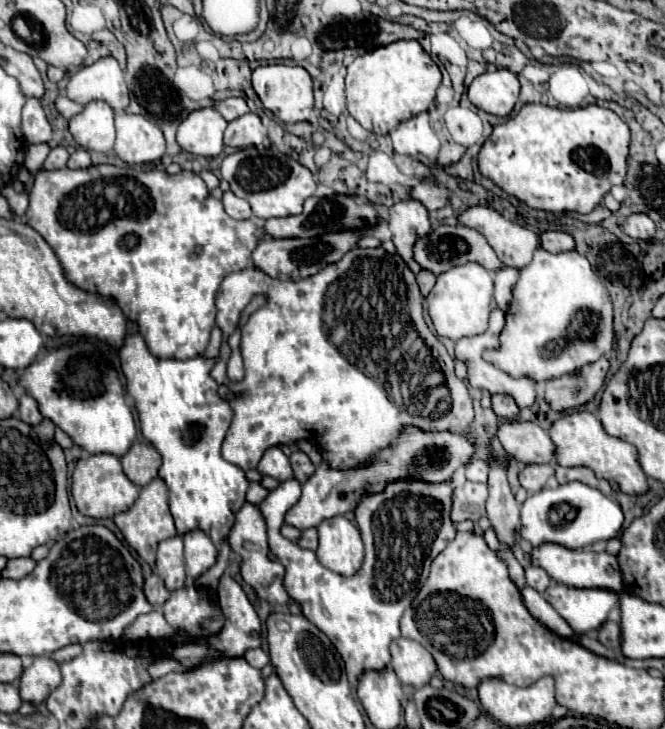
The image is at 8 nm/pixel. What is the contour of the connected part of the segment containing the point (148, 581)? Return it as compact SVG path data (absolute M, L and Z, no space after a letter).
M153 572L149 578L145 578L145 584L143 584L143 592L147 594L147 600L153 604L153 606L161 606L167 598L169 598L169 590L165 588L163 580L161 582L155 582L159 576Z

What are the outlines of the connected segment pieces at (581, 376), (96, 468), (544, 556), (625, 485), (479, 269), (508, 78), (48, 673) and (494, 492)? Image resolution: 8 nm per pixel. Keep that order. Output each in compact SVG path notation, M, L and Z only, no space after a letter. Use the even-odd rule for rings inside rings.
M599 358L573 374L563 374L545 382L543 398L555 412L575 410L585 406L601 390L609 370L607 358Z
M95 454L79 460L71 480L71 496L75 506L89 518L113 518L115 514L129 510L139 496L139 488L123 474L119 458L111 454Z
M541 544L531 550L531 564L543 568L549 578L565 586L607 586L607 590L623 592L623 576L617 564L617 558L607 552L593 552L593 550L569 550L559 544ZM613 568L613 572L607 572Z
M571 412L561 416L549 430L551 440L557 446L557 462L561 466L587 466L591 468L599 478L605 478L609 482L619 484L621 492L629 494L629 496L641 496L649 492L649 484L647 484L647 476L641 470L639 464L639 452L633 444L613 438L609 436L603 426L601 420L597 416L593 416L591 412Z
M467 262L463 266L455 266L449 272L437 276L437 284L427 296L427 304L429 304L427 310L429 310L429 316L439 336L459 340L465 336L483 334L487 330L491 298L493 298L491 274L477 262Z
M509 70L485 72L477 76L469 86L469 100L479 108L495 116L511 114L519 96L519 80Z
M37 656L21 676L21 698L25 702L43 702L61 682L59 664L49 656Z
M491 456L491 472L489 472L489 500L487 500L487 518L505 548L511 548L517 540L519 522L519 506L511 494L507 474L497 464L497 458Z

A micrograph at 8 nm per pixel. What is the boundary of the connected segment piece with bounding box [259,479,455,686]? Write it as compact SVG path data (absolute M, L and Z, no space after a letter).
M290 479L290 483L281 482L275 490L271 490L269 496L259 504L269 528L269 546L271 546L271 552L277 556L277 560L285 566L283 586L287 594L301 606L303 616L309 622L313 622L323 634L327 634L327 638L331 638L331 644L337 648L337 652L345 662L345 670L351 684L357 686L357 680L365 670L383 670L391 662L389 644L401 636L399 622L403 612L417 596L423 582L427 580L431 560L455 538L455 526L449 518L451 484L449 482L425 484L425 482L401 480L401 482L391 482L381 494L363 496L359 506L355 508L355 516L365 544L365 562L353 578L343 578L341 574L327 570L321 562L317 562L317 556L313 550L299 548L297 544L281 536L279 530L283 526L283 516L300 496L301 484L295 479Z

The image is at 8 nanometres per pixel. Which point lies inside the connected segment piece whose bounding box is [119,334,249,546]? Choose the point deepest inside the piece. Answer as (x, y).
(180, 413)

